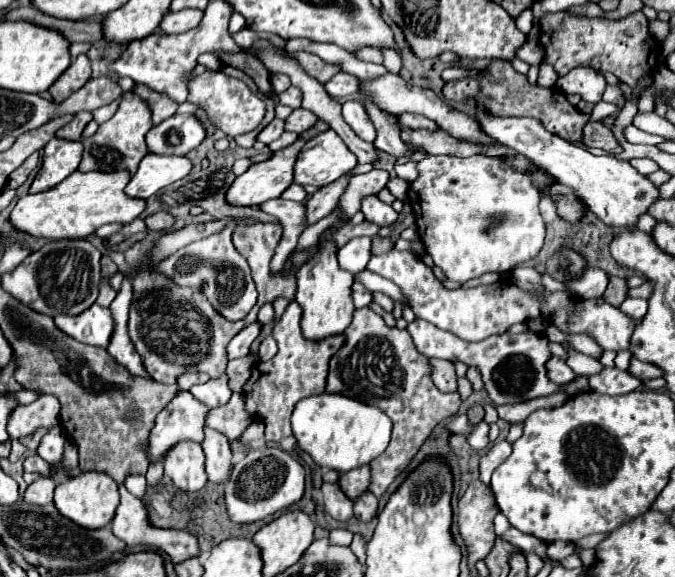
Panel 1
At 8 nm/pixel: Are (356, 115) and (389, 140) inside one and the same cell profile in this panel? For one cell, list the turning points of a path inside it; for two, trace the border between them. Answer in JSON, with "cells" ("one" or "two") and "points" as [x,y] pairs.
{"cells":"two","points":[[362,99],[365,109],[376,129],[376,139],[373,144]]}

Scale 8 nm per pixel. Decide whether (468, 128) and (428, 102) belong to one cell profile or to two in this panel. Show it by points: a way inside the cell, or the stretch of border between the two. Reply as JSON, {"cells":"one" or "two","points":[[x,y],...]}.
{"cells":"one","points":[[462,127]]}

